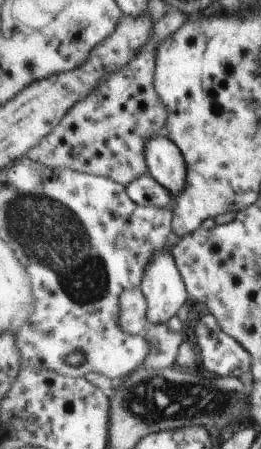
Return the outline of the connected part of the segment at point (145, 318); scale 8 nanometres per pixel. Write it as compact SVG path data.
M142 287L128 288L121 297L121 328L129 334L146 335L152 326L149 321L149 298Z

